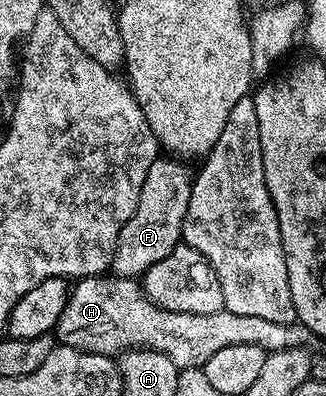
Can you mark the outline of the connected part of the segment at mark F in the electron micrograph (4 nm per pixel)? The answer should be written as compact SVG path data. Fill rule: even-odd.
M159 156L154 159L152 168L148 168L148 176L144 176L144 188L140 188L140 200L136 204L136 212L124 224L120 236L116 240L114 255L109 269L117 277L141 279L152 264L164 260L172 248L182 242L182 225L190 199L190 183L192 170L173 156Z

